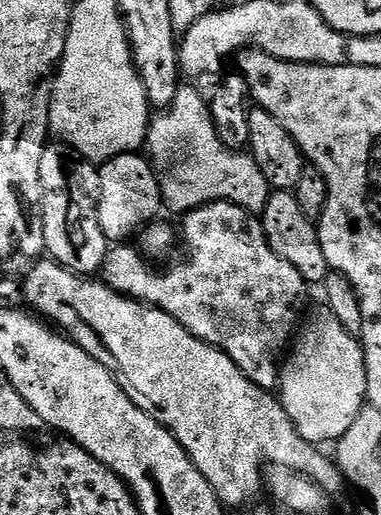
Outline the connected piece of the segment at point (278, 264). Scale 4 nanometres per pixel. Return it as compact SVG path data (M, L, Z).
M213 201L210 205L203 205L200 209L183 214L182 221L182 245L188 248L184 261L170 266L163 273L139 248L131 249L130 244L120 243L107 254L103 263L104 284L116 293L123 293L125 297L133 297L136 301L166 311L166 315L182 323L182 327L189 329L198 340L213 345L234 359L238 368L259 389L275 390L280 379L282 358L301 320L300 300L306 288L304 276L270 247L261 222L253 214L242 207L231 205L229 201Z

